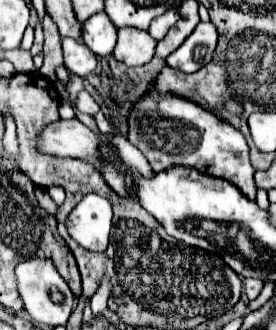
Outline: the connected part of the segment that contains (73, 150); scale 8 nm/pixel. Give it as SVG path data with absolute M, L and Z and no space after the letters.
M55 121L45 125L37 135L37 149L55 157L73 157L87 163L97 163L97 135L81 121Z

